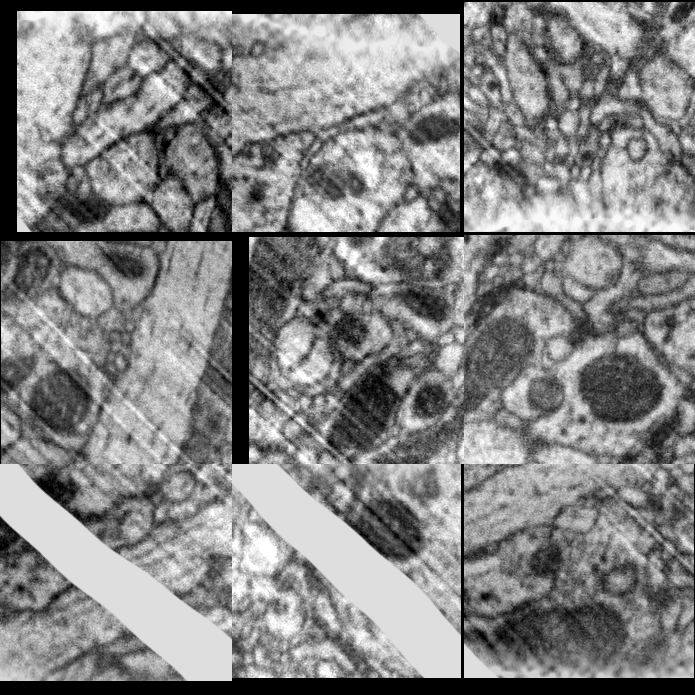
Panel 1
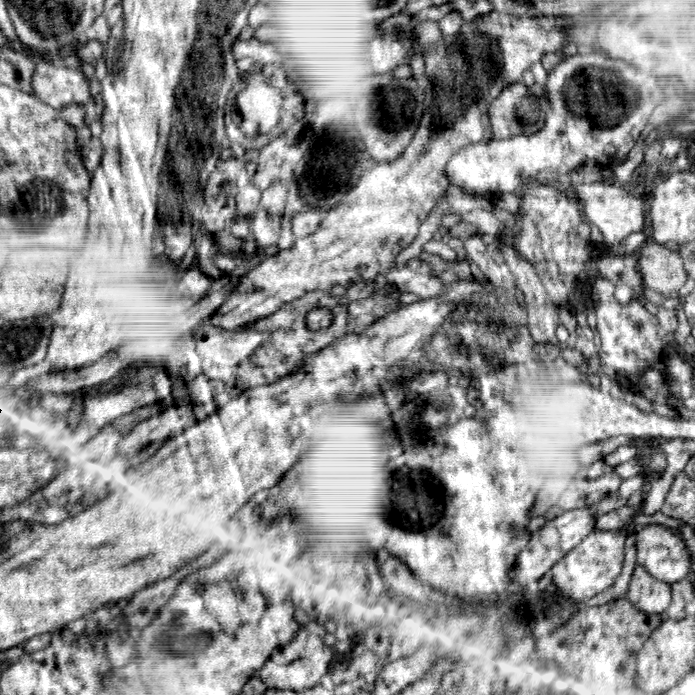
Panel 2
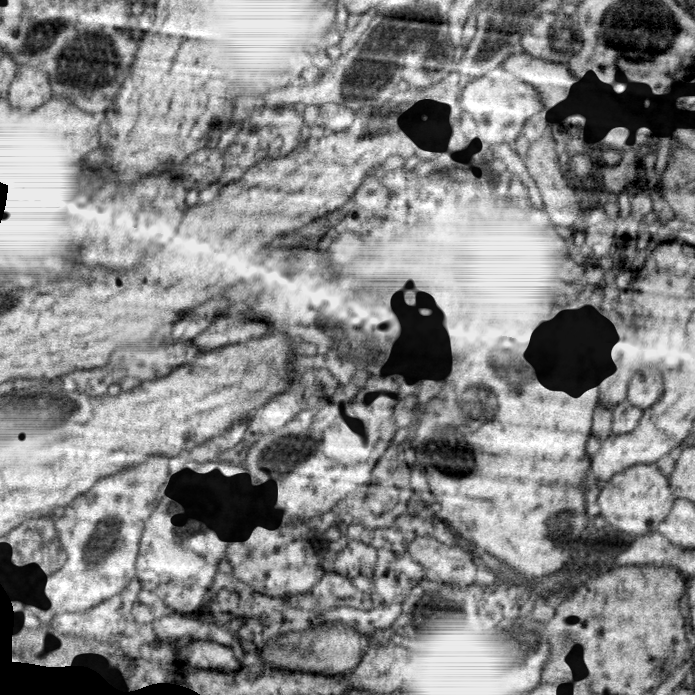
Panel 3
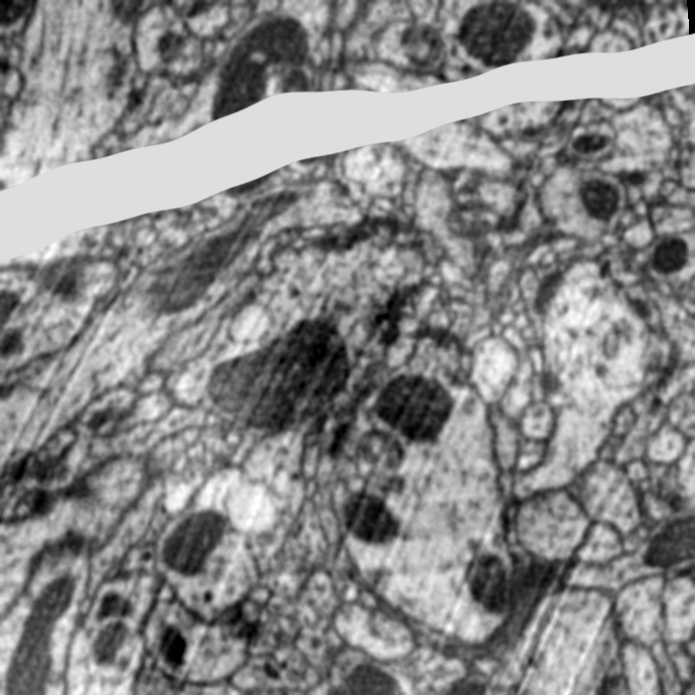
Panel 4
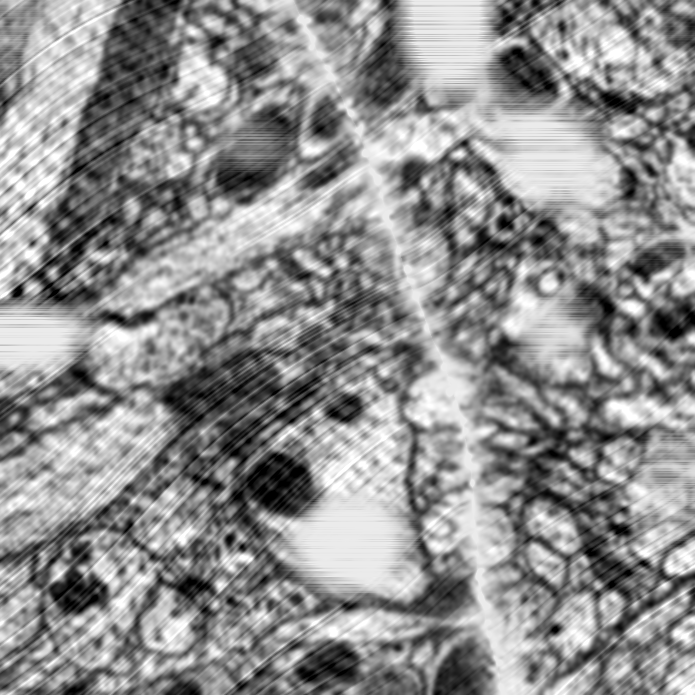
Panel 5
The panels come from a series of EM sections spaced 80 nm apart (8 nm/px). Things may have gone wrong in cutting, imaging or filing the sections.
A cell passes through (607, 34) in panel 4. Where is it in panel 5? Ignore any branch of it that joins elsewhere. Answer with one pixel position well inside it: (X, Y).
(622, 128)

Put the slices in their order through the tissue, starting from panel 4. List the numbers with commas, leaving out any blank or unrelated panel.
4, 3, 1, 5, 2

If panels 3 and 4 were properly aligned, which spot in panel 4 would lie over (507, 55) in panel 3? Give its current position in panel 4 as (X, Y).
(370, 70)

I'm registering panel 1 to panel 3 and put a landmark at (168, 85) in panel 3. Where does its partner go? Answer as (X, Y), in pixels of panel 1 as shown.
(144, 424)

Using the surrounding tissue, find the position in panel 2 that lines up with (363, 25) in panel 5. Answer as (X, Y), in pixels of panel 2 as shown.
(418, 48)

